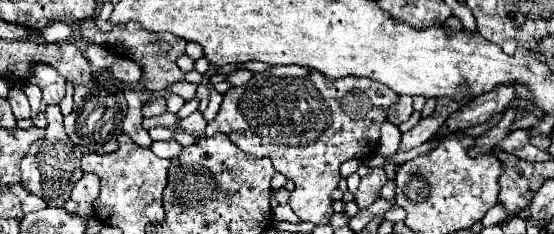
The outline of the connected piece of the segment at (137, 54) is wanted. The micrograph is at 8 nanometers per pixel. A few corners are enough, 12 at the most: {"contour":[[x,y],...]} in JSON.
{"contour":[[93,20],[77,30],[145,66],[141,84],[151,92],[185,80],[175,64],[187,42],[149,34],[137,22],[101,32]]}

